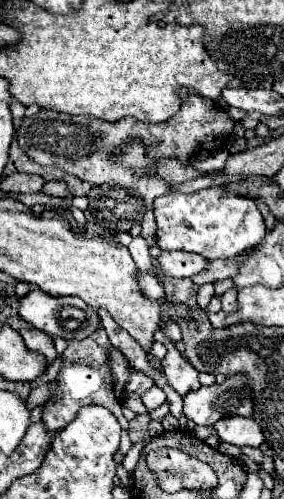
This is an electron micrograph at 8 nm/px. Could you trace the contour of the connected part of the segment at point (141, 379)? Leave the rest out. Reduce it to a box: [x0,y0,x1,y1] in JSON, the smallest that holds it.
[126,372,154,394]

